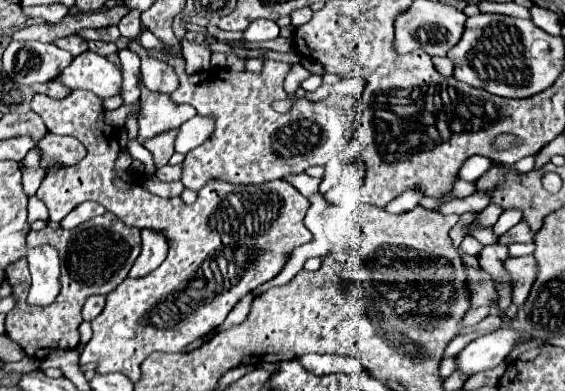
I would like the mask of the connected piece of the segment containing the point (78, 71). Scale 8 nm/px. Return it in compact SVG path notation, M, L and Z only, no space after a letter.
M91 50L75 56L67 68L57 76L61 84L71 90L89 90L101 98L119 94L121 70Z

